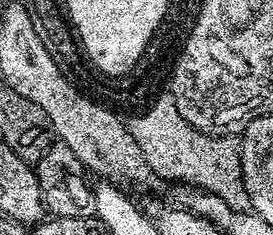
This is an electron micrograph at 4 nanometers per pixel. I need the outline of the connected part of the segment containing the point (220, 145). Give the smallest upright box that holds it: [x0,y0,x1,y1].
[128,96,249,211]

